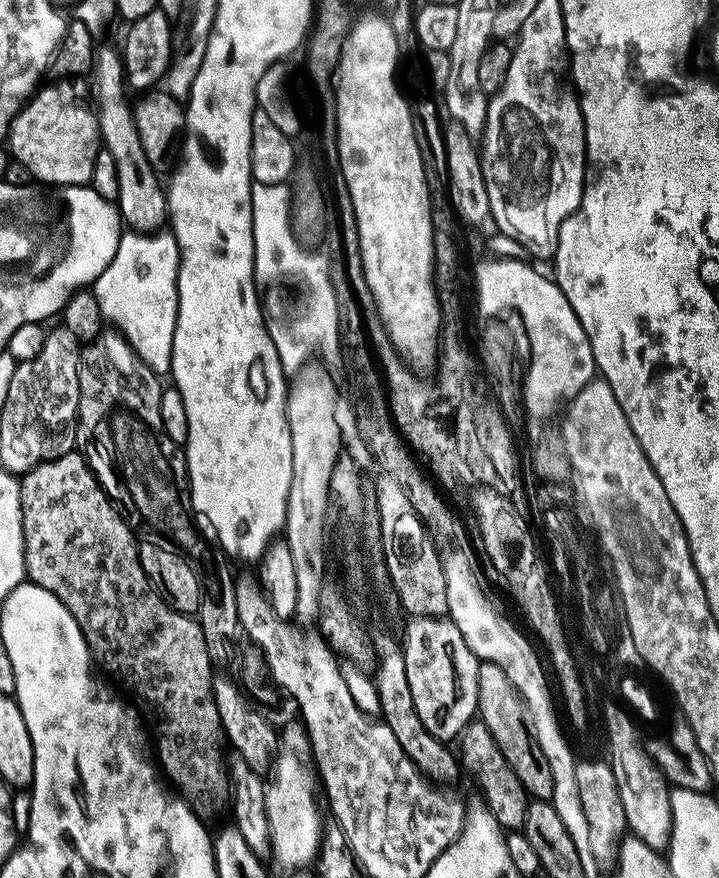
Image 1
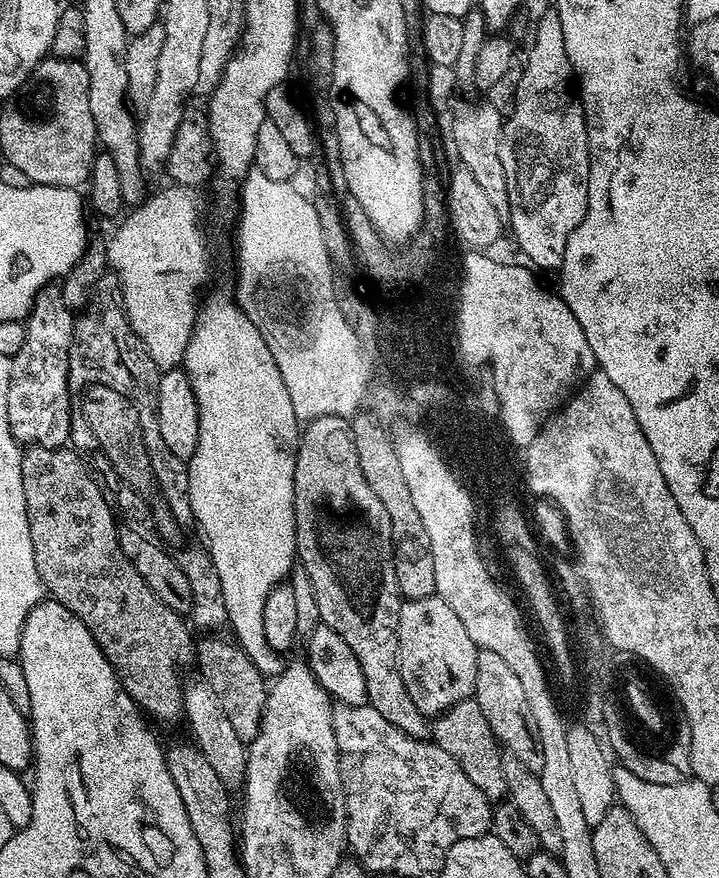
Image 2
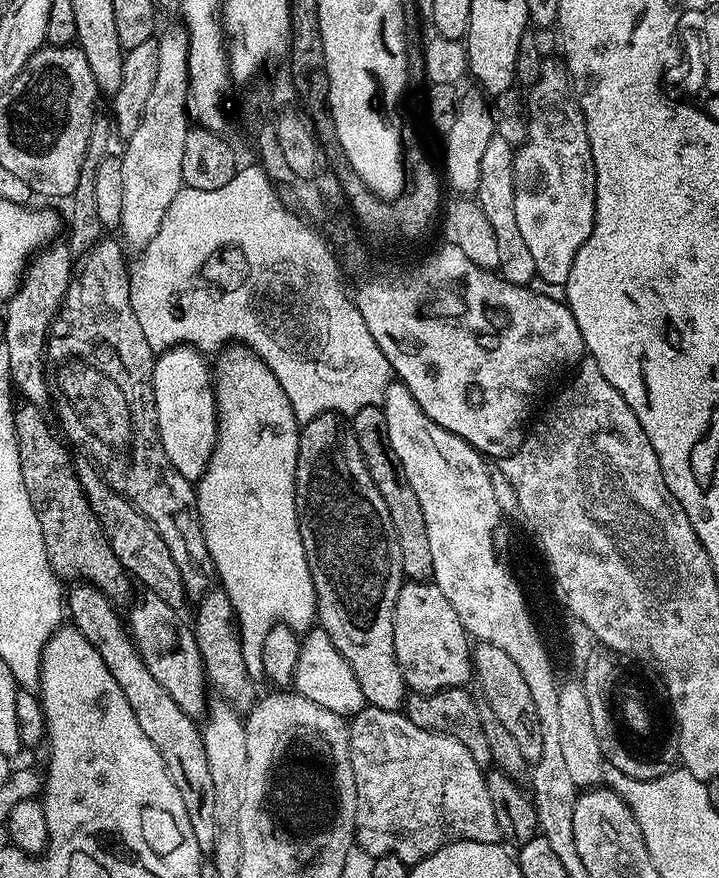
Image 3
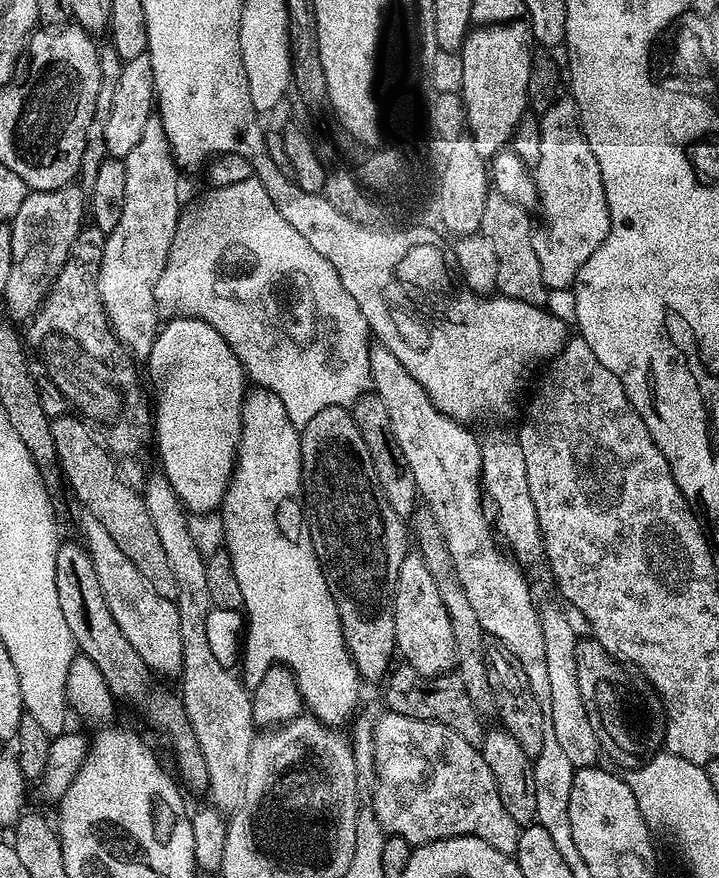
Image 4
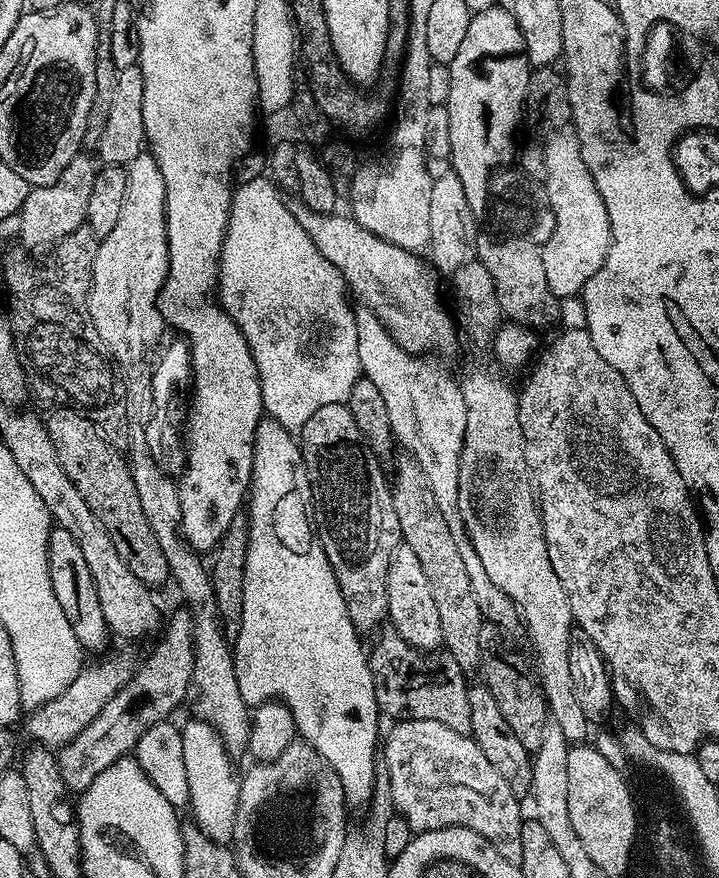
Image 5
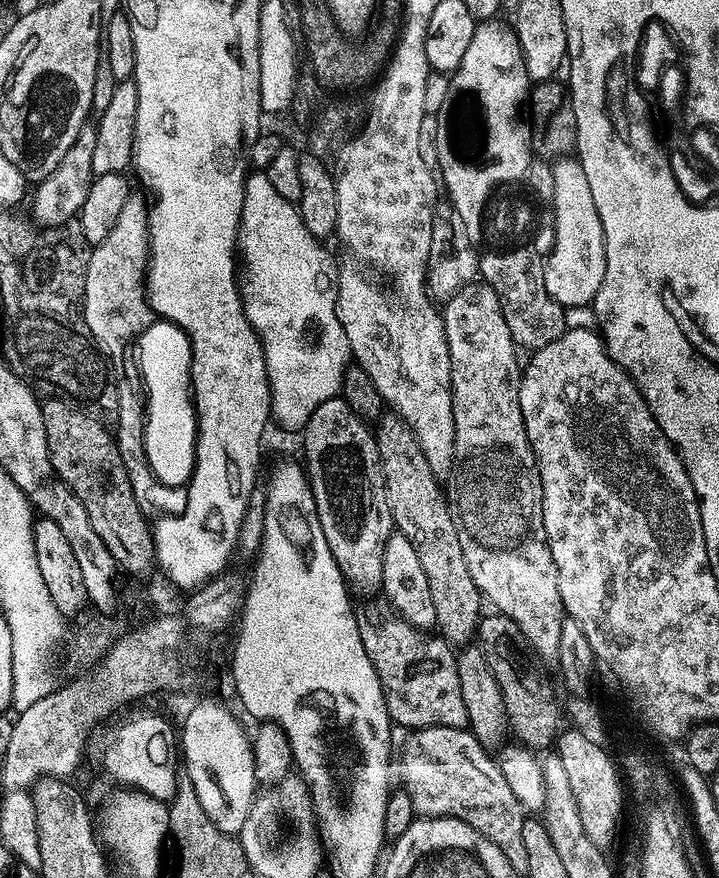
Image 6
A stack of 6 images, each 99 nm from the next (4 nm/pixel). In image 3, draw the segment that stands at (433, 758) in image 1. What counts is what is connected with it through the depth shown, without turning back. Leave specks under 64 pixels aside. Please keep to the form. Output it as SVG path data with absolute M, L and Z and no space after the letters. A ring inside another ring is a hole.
M336 414L315 416L309 424L303 425L300 429L300 445L298 446L298 462L296 463L296 512L300 515L300 533L304 539L308 569L316 591L316 615L319 627L324 628L332 636L333 644L341 652L342 658L352 665L354 676L362 688L365 701L373 708L381 708L383 712L398 712L406 704L406 685L404 670L400 667L398 658L394 654L394 610L398 602L400 588L406 582L404 556L400 553L400 540L396 537L395 526L392 525L392 512L388 509L387 502L384 501L385 493L374 482L368 469L368 463L364 461L364 455L351 427L345 421L343 424L340 420L343 419Z

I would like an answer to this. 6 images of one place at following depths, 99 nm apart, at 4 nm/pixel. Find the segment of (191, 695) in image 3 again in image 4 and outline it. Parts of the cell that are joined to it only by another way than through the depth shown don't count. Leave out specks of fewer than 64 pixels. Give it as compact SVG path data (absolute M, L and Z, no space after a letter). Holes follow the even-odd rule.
M81 511L80 536L84 548L88 551L90 562L94 562L94 571L98 574L106 598L106 606L110 606L110 614L114 614L114 622L118 622L118 630L126 634L130 646L138 650L138 658L146 662L146 666L157 677L175 677L182 666L182 630L180 615L175 600L162 598L142 573L135 568L134 562L122 554L120 547L110 538L106 526L94 518L94 514Z

